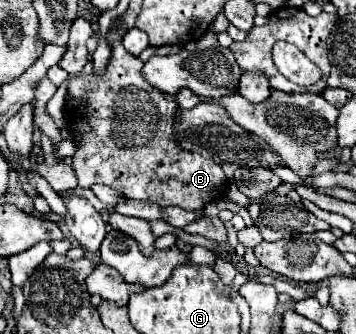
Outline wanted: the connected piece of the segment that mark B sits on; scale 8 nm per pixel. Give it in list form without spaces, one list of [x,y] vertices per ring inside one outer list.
[[[109,32],[107,42],[111,44],[111,58],[103,76],[83,76],[69,82],[69,96],[75,98],[77,106],[73,110],[75,126],[79,128],[81,140],[77,142],[77,152],[73,156],[73,168],[81,188],[91,188],[93,184],[105,184],[115,188],[121,196],[131,200],[149,200],[159,206],[179,206],[189,212],[199,212],[205,204],[225,198],[227,195],[227,178],[221,166],[217,166],[211,158],[203,158],[201,154],[185,152],[173,134],[175,116],[179,106],[171,94],[163,94],[153,88],[143,78],[143,62],[133,54],[127,54],[121,44],[121,34]]]

